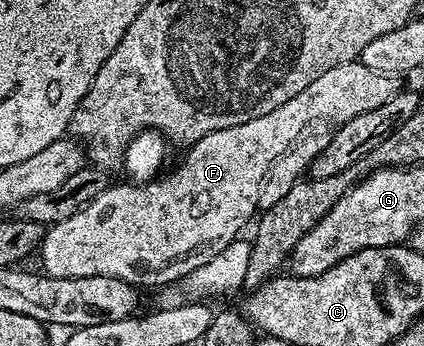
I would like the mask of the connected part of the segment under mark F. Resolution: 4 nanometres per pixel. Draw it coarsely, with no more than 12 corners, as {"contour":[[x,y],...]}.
{"contour":[[353,60],[171,176],[47,227],[41,271],[173,284],[239,239],[266,170],[323,120],[384,106]]}

